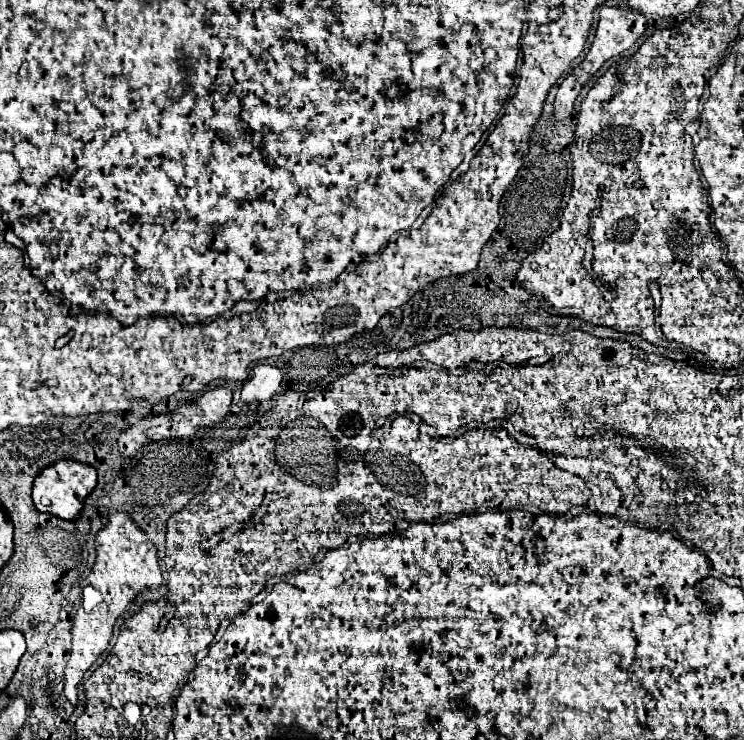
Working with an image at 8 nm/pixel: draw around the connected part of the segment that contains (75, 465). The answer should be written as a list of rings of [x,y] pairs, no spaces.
[[[57,461],[49,467],[45,467],[35,483],[33,483],[33,503],[37,511],[51,513],[55,517],[61,517],[65,521],[75,521],[81,515],[83,499],[95,489],[97,485],[97,473],[91,465],[79,463],[79,461]]]

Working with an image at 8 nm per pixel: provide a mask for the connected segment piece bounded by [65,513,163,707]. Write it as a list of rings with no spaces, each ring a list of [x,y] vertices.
[[[111,513],[109,525],[99,531],[97,561],[93,573],[83,581],[83,603],[77,611],[73,625],[73,651],[65,669],[65,695],[73,707],[77,707],[77,685],[99,655],[107,649],[117,619],[127,611],[135,597],[149,589],[159,589],[163,583],[161,569],[157,565],[157,549],[147,535],[129,519],[127,513]]]

